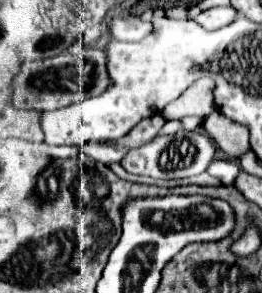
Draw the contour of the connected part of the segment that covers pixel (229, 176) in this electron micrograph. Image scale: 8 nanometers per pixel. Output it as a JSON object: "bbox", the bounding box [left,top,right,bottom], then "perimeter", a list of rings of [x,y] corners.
{"bbox":[207,161,239,185],"perimeter":[[[213,161],[207,173],[217,177],[223,185],[233,185],[235,177],[239,175],[239,165],[235,161]]]}

